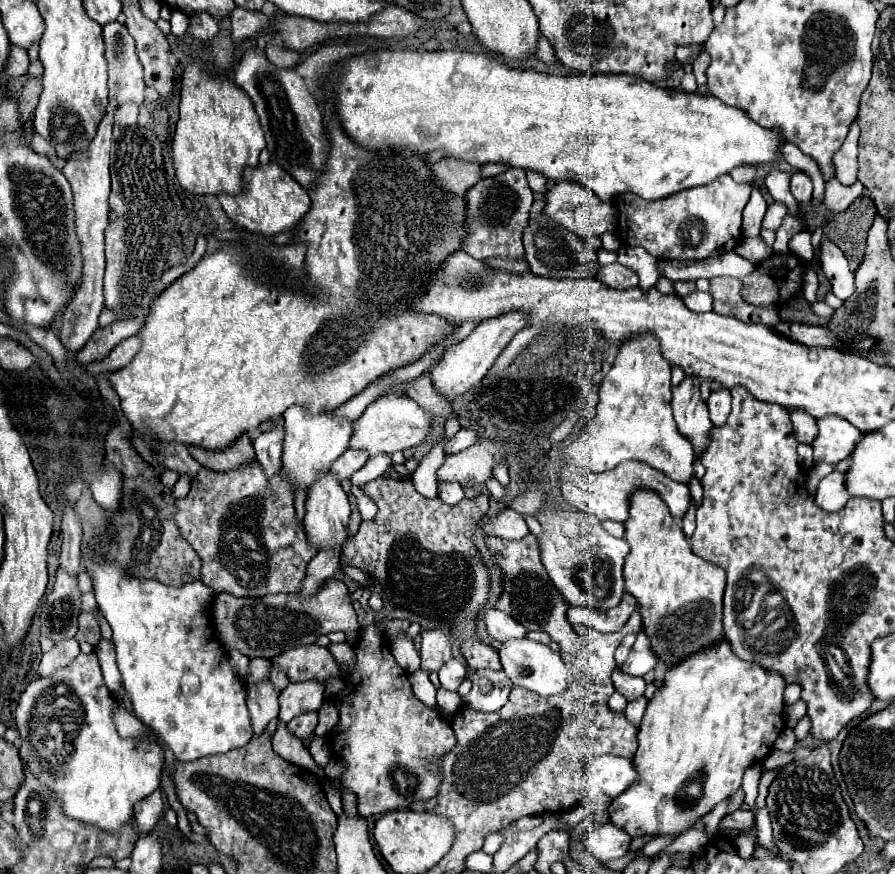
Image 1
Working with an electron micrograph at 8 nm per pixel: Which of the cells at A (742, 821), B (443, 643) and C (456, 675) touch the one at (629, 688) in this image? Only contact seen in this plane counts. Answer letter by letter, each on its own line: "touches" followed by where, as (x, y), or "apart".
A: apart
B: apart
C: apart

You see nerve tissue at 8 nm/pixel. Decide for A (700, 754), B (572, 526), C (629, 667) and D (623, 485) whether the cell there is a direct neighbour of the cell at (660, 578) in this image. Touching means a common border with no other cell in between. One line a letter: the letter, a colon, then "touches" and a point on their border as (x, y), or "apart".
A: touches (695, 653)
B: touches (623, 564)
C: touches (650, 644)
D: touches (659, 497)

